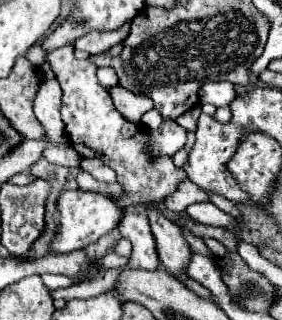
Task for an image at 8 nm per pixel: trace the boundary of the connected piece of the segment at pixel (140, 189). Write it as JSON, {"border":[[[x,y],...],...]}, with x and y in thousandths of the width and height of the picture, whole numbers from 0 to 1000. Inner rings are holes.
{"border":[[[262,147],[184,159],[163,184],[227,284],[213,341],[227,409],[284,491],[348,491],[369,503],[369,516],[411,534],[418,572],[440,591],[426,616],[390,609],[411,641],[440,653],[461,641],[553,641],[603,597],[617,597],[617,584],[631,584],[645,559],[660,559],[660,534],[631,528],[610,509],[610,491],[532,484],[525,409],[504,391],[440,372],[433,353],[404,334],[383,278],[362,272],[340,247],[340,203],[326,203],[312,184],[277,191],[262,178]]]}

